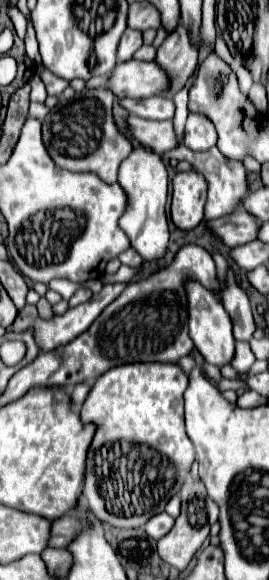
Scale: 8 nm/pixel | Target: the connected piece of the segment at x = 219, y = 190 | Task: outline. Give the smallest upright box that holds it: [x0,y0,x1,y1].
[169,144,247,220]

